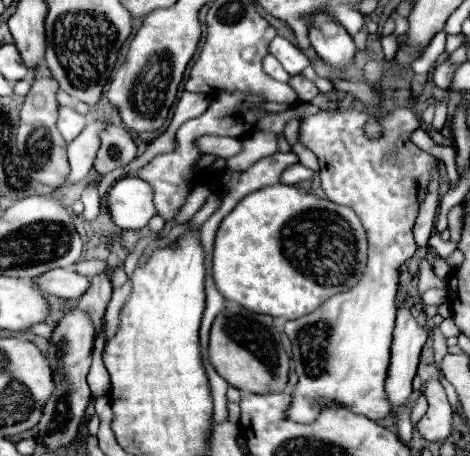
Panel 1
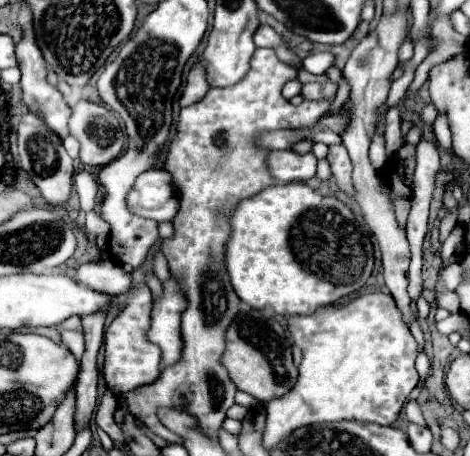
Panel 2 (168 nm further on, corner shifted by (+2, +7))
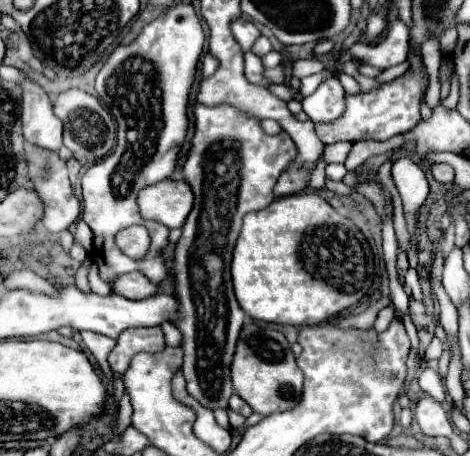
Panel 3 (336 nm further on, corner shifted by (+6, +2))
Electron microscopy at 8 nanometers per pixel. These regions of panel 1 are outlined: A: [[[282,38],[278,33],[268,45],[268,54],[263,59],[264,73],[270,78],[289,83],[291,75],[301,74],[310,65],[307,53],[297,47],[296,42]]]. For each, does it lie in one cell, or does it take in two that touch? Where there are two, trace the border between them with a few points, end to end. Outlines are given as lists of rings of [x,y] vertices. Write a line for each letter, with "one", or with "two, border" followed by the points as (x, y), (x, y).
A: two, border (268, 53), (279, 63), (290, 75)

